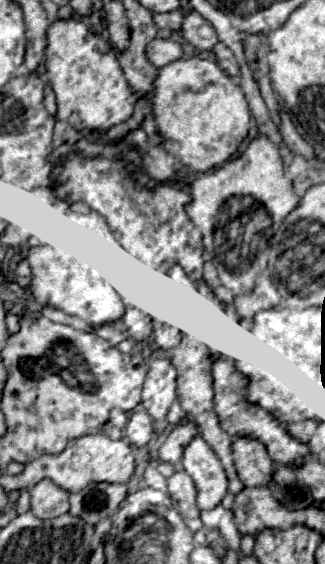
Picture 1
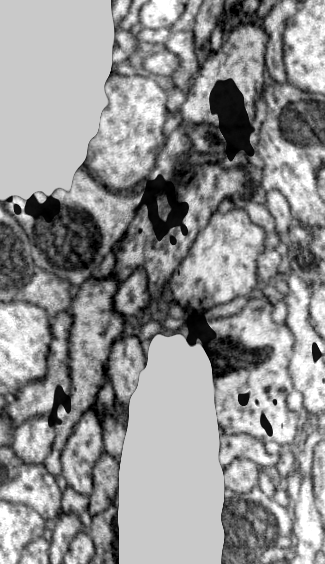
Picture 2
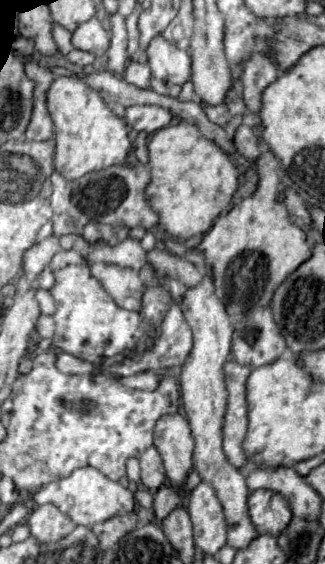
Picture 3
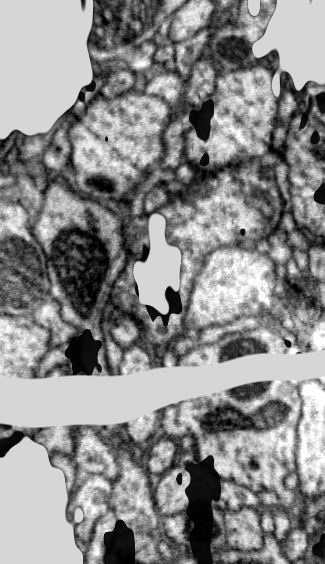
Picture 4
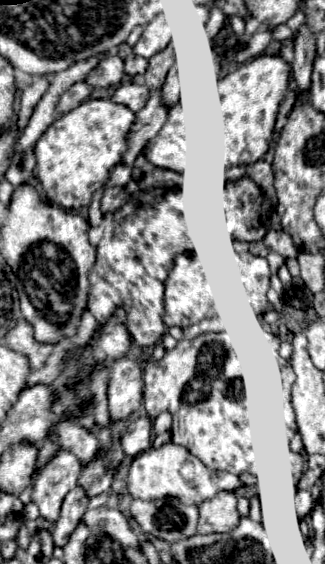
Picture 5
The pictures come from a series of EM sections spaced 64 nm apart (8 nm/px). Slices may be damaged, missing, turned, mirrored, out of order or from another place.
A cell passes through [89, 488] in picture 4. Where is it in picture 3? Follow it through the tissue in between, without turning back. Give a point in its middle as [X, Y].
[208, 529]

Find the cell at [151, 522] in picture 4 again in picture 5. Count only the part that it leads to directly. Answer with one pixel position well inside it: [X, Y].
[98, 480]

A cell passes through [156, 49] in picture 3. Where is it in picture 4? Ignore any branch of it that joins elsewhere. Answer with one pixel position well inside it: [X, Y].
[187, 21]

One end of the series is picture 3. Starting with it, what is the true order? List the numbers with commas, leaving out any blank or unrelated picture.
3, 2, 1, 5, 4

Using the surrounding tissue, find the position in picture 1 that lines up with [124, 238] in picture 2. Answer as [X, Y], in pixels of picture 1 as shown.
[192, 224]

